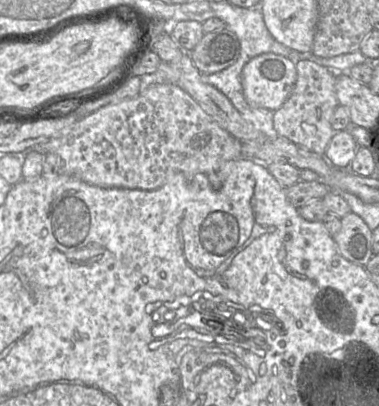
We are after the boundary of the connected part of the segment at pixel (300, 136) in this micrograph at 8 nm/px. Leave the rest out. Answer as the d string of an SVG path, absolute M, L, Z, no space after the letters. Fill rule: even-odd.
M299 59L296 70L297 80L294 88L282 106L274 111L273 125L279 136L288 138L319 155L324 155L335 133L331 125L331 117L339 105L335 91L336 74L309 59Z

